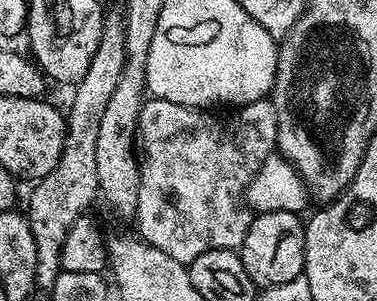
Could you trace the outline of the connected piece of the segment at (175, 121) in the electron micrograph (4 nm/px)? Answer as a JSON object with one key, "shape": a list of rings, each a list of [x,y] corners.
{"shape":[[[157,99],[145,100],[142,111],[136,120],[136,140],[138,142],[138,160],[140,163],[140,186],[138,187],[138,211],[134,218],[134,224],[140,228],[139,236],[147,243],[158,247],[158,251],[166,251],[170,259],[178,259],[185,263],[190,263],[198,259],[208,249],[231,249],[239,250],[242,242],[246,239],[246,231],[250,227],[254,216],[253,210],[247,204],[242,203],[246,190],[252,177],[262,167],[265,159],[273,156],[276,149],[276,116],[272,110],[272,102],[268,99],[250,102],[248,105],[239,106],[233,117],[228,117],[223,121],[220,117],[215,117],[215,112],[205,111],[203,108],[192,108],[182,106],[178,103],[170,103]]]}

